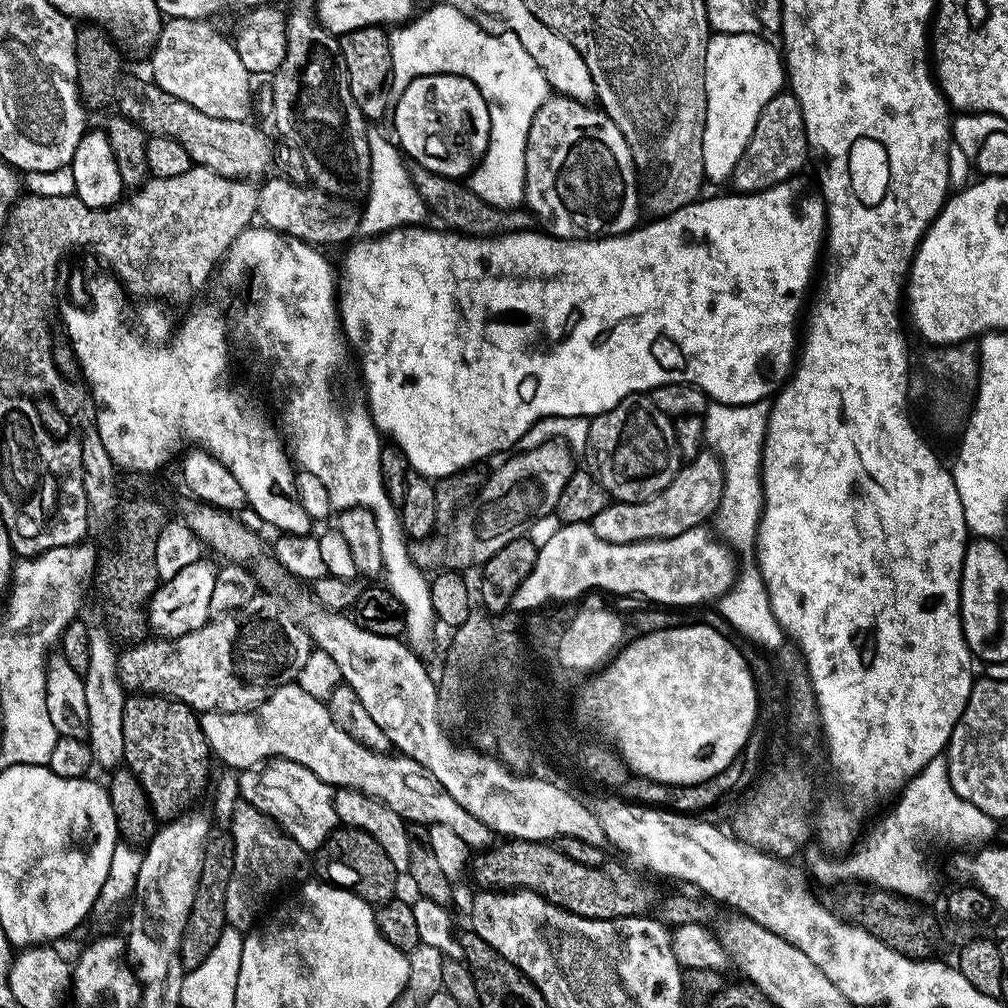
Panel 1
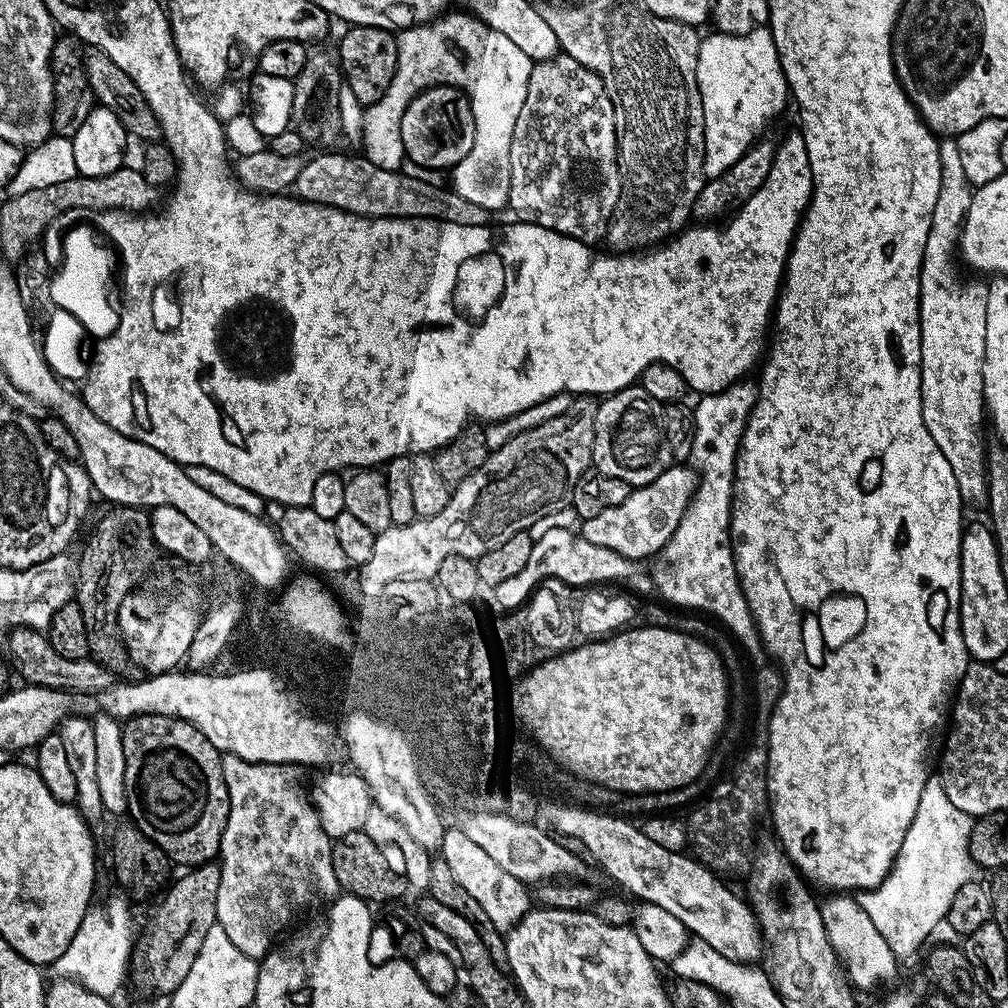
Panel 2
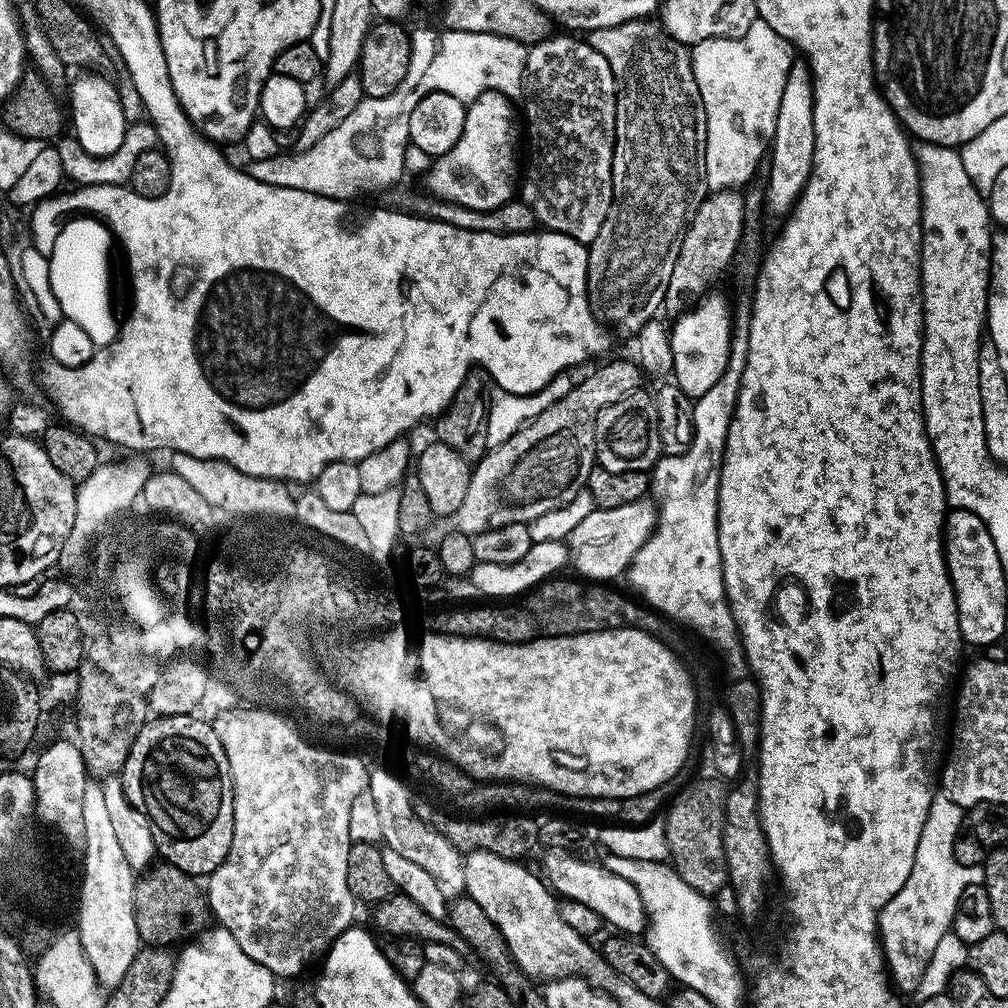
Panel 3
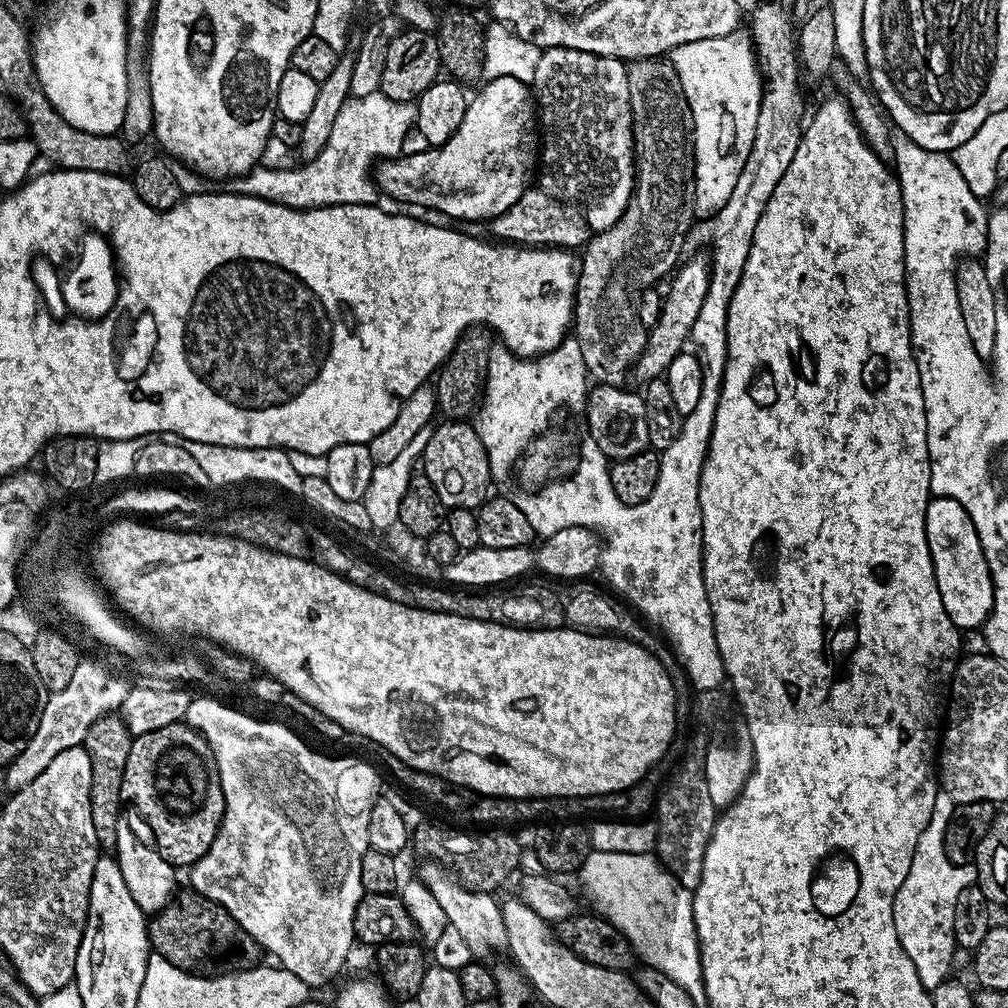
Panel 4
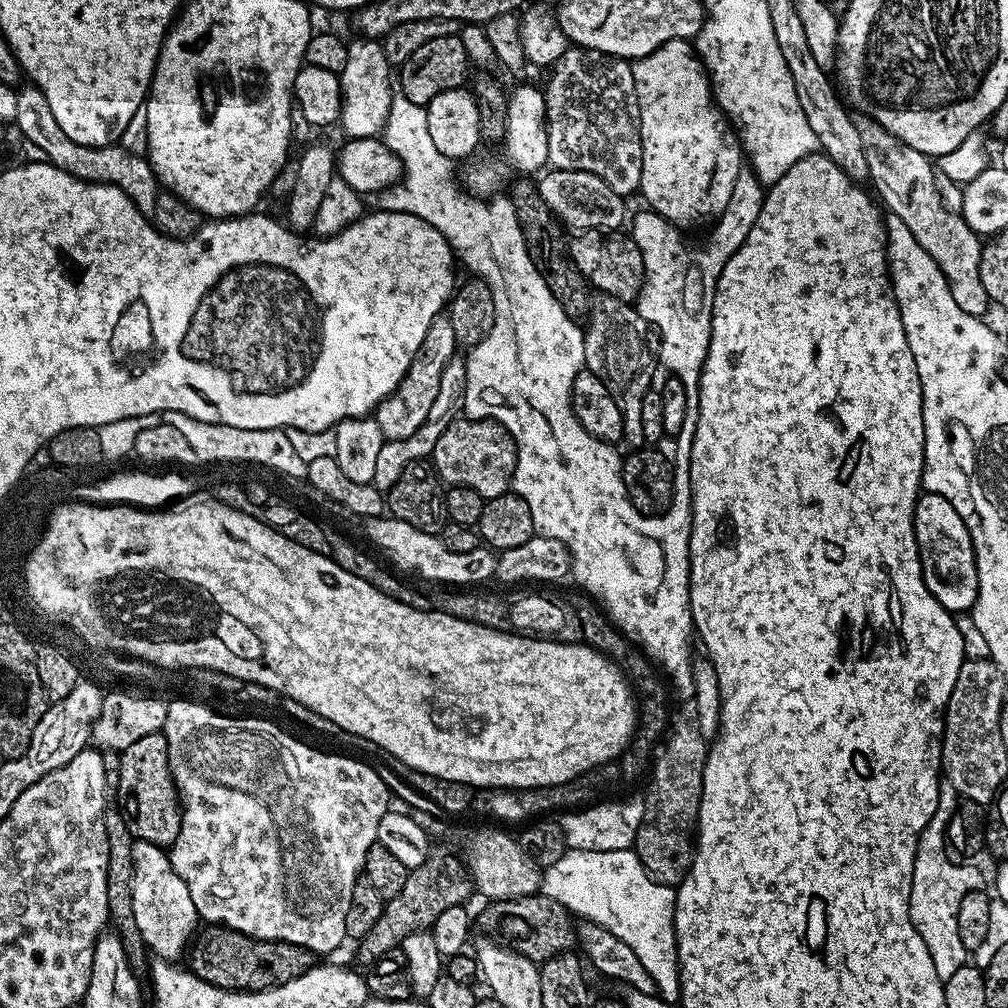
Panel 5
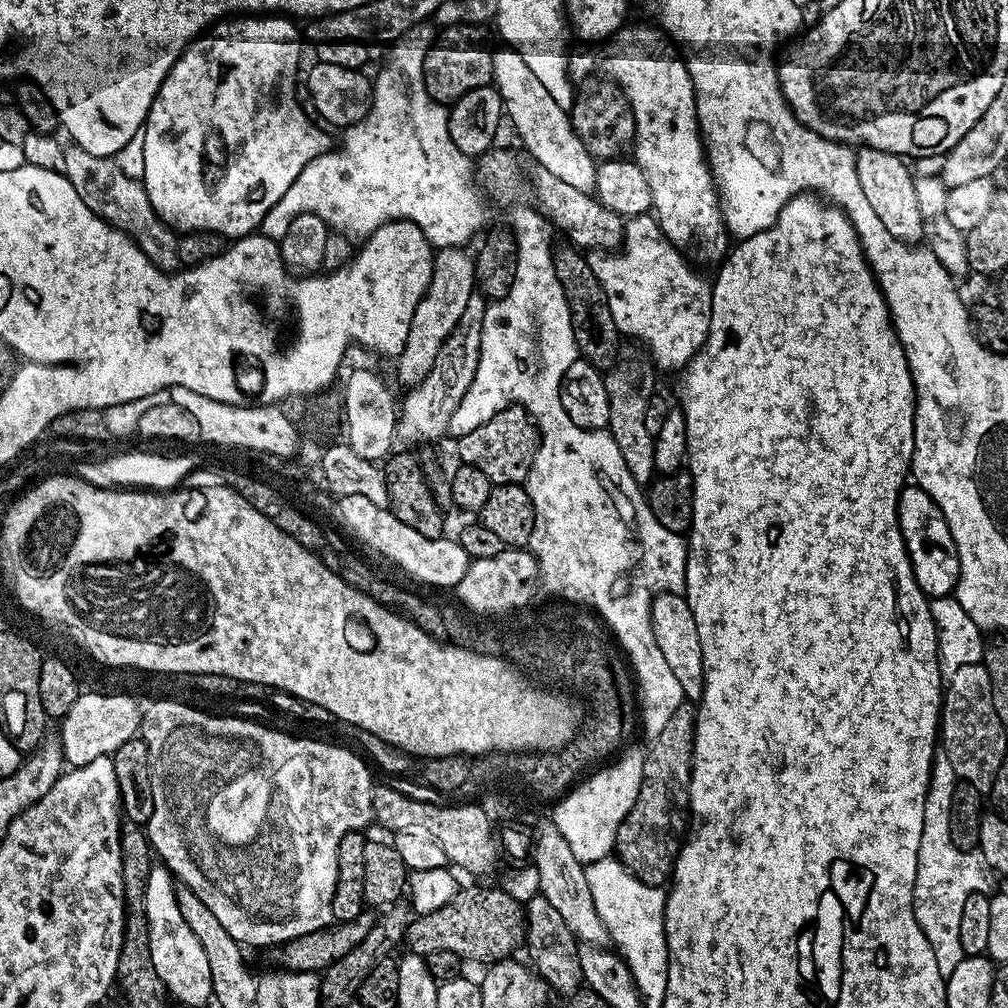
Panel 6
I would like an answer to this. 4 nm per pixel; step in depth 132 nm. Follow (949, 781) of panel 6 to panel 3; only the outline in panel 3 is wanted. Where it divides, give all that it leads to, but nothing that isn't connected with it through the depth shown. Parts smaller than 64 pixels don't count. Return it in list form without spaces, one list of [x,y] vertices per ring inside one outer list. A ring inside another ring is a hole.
[[[943,794],[933,795],[926,826],[922,826],[922,838],[918,838],[910,878],[906,878],[906,886],[902,886],[902,890],[898,890],[898,894],[894,894],[894,898],[890,898],[878,913],[878,935],[884,963],[893,985],[901,993],[915,993],[938,942],[951,929],[962,890],[971,884],[984,882],[981,865],[966,866],[956,861],[954,842],[960,829],[961,815],[958,802]]]

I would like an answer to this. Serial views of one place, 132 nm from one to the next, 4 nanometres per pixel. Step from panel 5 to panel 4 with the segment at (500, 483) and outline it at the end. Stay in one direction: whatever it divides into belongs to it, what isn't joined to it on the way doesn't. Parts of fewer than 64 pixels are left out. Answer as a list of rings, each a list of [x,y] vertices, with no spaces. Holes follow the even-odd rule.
[[[449,419],[440,423],[444,424],[437,423],[428,433],[426,450],[422,457],[422,467],[426,478],[430,478],[430,486],[438,490],[438,498],[445,509],[471,508],[475,510],[484,503],[486,499],[484,491],[487,490],[488,483],[493,483],[494,480],[486,446],[482,446],[482,438],[476,433],[471,423]]]

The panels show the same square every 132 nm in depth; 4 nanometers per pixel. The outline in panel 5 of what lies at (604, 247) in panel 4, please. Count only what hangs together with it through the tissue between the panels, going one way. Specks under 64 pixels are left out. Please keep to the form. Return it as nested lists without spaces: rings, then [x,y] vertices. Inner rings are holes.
[[[597,295],[591,301],[584,328],[584,368],[594,374],[610,390],[614,406],[622,414],[625,445],[635,450],[645,447],[642,434],[642,398],[653,387],[652,379],[658,372],[654,348],[648,345],[650,326],[638,315],[629,301],[613,296]]]

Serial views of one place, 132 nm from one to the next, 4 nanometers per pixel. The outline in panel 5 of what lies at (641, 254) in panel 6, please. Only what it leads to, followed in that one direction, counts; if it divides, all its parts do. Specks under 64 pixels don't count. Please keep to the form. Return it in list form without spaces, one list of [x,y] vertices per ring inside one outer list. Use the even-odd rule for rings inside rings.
[[[741,171],[736,180],[734,194],[730,198],[728,208],[717,217],[713,223],[712,232],[702,241],[696,244],[687,244],[681,233],[673,227],[668,220],[662,219],[651,209],[640,211],[635,217],[631,217],[630,235],[635,244],[642,250],[644,266],[644,284],[634,301],[636,312],[653,329],[660,331],[664,341],[658,344],[659,365],[668,371],[686,390],[686,418],[685,429],[691,430],[698,426],[698,414],[700,413],[700,379],[704,369],[704,359],[710,346],[710,334],[712,333],[712,313],[715,311],[715,303],[718,299],[718,287],[720,280],[720,269],[723,268],[729,258],[741,248],[742,242],[749,236],[754,222],[764,205],[765,189],[751,171]]]

